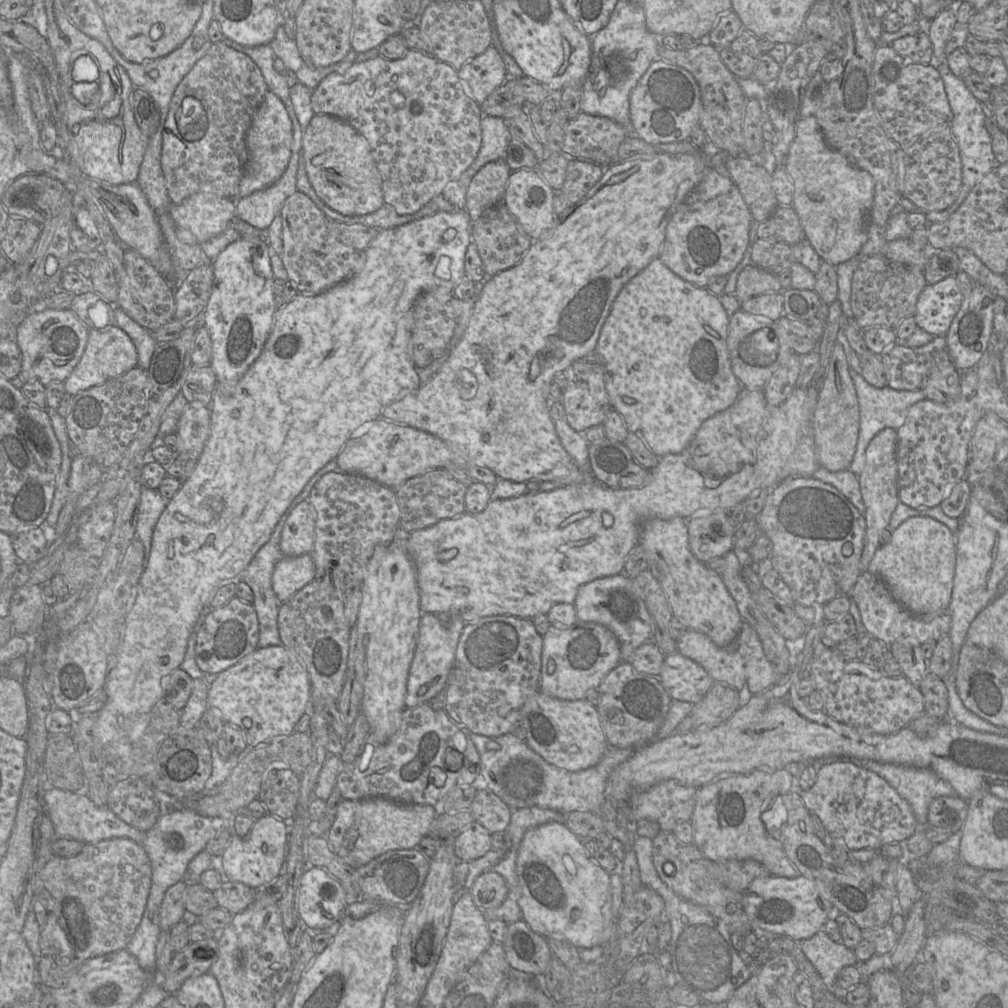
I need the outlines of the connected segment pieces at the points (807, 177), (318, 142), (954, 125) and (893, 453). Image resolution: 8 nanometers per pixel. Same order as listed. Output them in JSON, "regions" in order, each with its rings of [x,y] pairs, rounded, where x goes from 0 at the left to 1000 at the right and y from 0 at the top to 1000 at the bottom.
{"regions":[[[[809,115],[794,116],[792,119],[779,166],[787,182],[786,205],[793,215],[800,237],[813,256],[830,264],[850,255],[860,238],[859,214],[867,198],[868,181],[864,173],[845,163],[820,143]]],[[[312,113],[300,137],[300,156],[308,183],[328,207],[343,214],[370,211],[381,203],[379,174],[364,138],[344,120]]],[[[926,62],[933,72],[937,88],[944,110],[943,133],[951,147],[954,163],[954,184],[947,200],[936,209],[920,210],[921,222],[938,220],[955,201],[964,188],[985,168],[989,167],[990,160],[984,150],[984,135],[977,125],[977,114],[973,102],[963,92],[953,77],[948,76],[942,69],[939,62]]],[[[886,425],[874,427],[863,438],[858,450],[858,462],[851,472],[853,487],[858,500],[859,526],[857,543],[853,555],[854,566],[860,566],[868,547],[873,542],[872,534],[880,524],[884,512],[892,499],[890,468],[890,428]]]]}

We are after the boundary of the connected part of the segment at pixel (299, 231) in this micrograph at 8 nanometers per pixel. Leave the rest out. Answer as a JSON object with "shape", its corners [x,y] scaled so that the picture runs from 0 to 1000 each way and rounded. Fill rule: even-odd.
{"shape":[[[293,189],[282,200],[280,216],[281,249],[278,253],[287,279],[299,292],[315,292],[356,270],[362,249],[355,249],[332,236],[325,226],[325,215],[302,191]]]}

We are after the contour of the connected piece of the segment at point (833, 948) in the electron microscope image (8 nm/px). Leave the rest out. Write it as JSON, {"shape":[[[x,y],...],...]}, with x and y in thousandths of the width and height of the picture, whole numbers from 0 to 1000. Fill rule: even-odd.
{"shape":[[[813,922],[803,932],[792,934],[792,936],[821,982],[829,989],[838,992],[840,982],[832,979],[829,971],[836,959],[851,956],[847,943],[836,936],[824,933],[817,922]]]}

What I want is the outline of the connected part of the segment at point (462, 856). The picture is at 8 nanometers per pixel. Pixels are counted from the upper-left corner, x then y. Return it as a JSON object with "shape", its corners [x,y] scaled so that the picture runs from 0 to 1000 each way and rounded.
{"shape":[[[469,814],[449,835],[454,853],[469,854],[488,841],[488,827],[475,815]]]}

